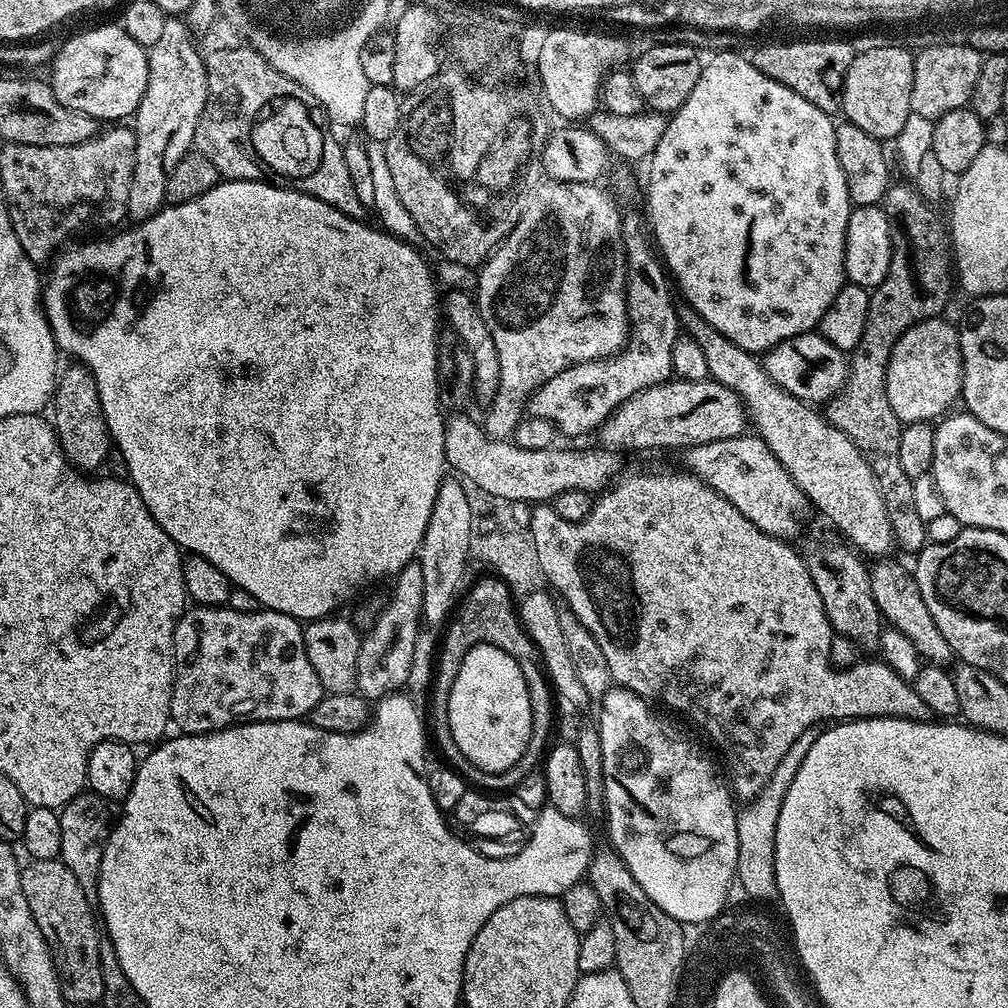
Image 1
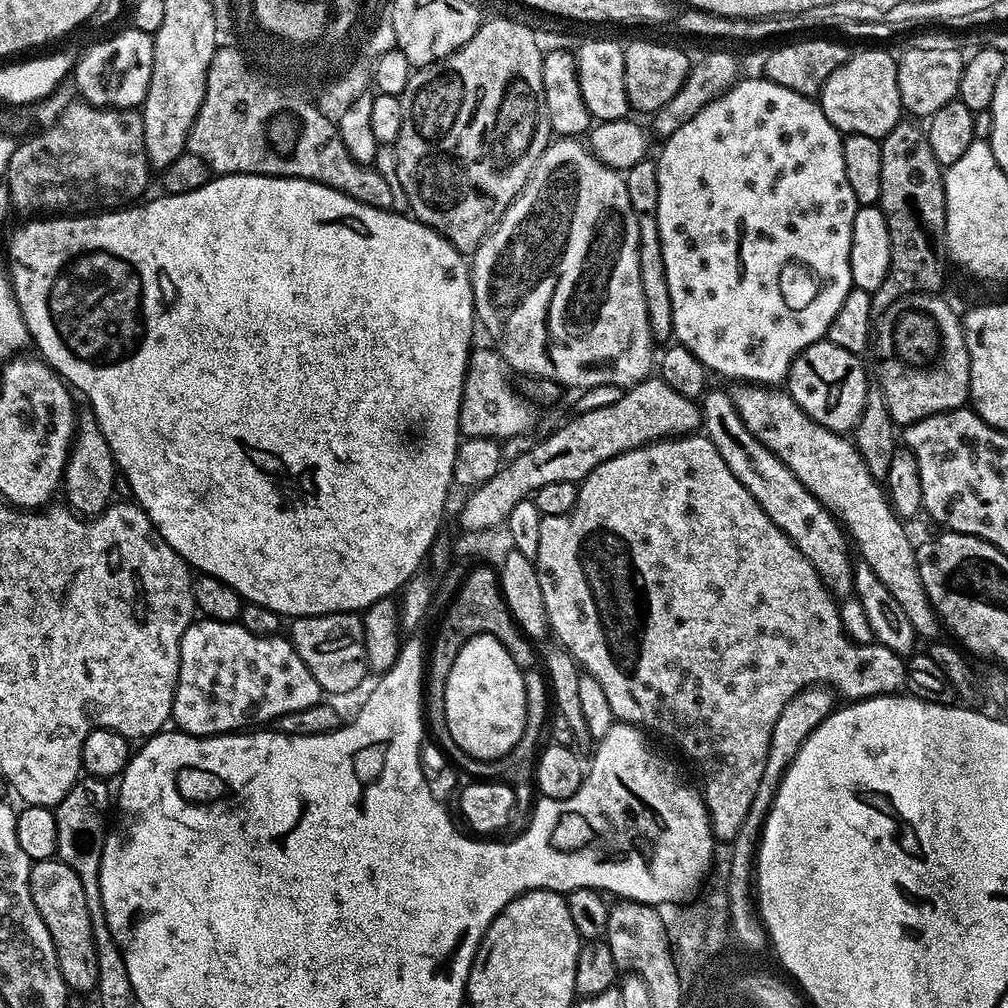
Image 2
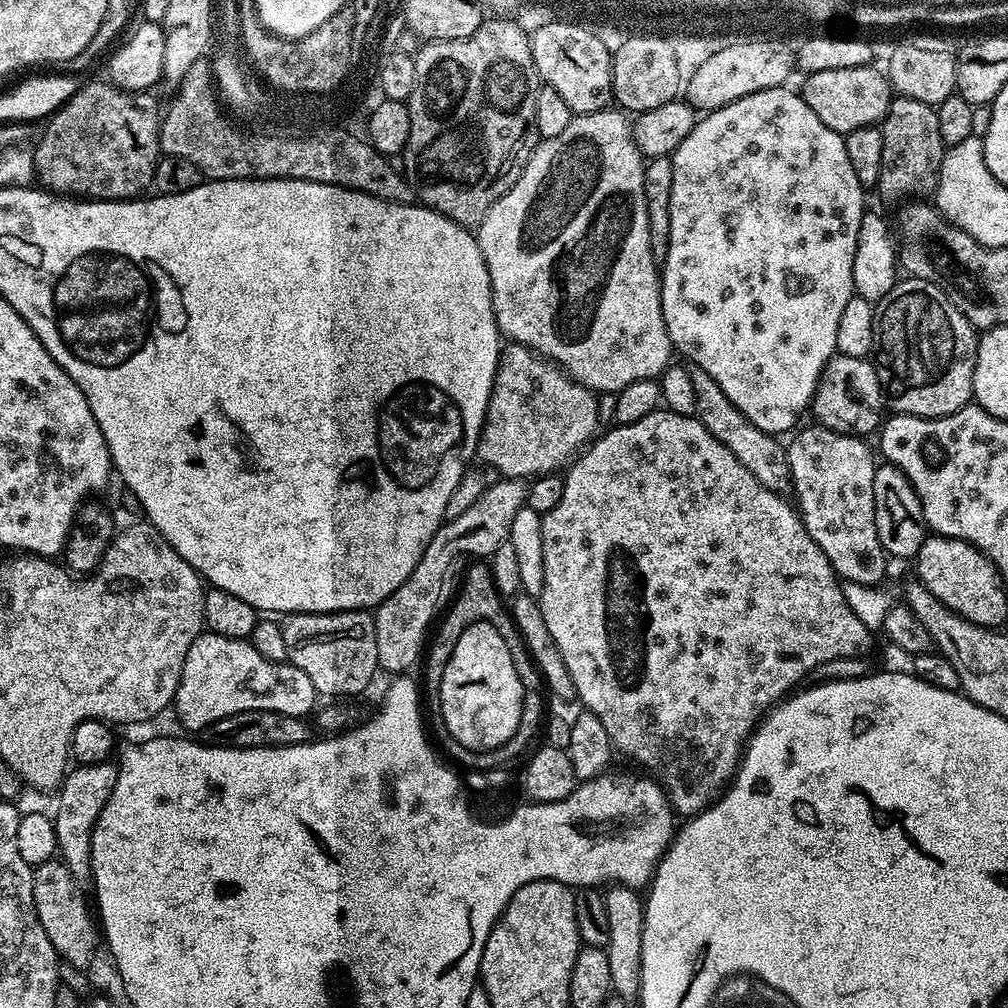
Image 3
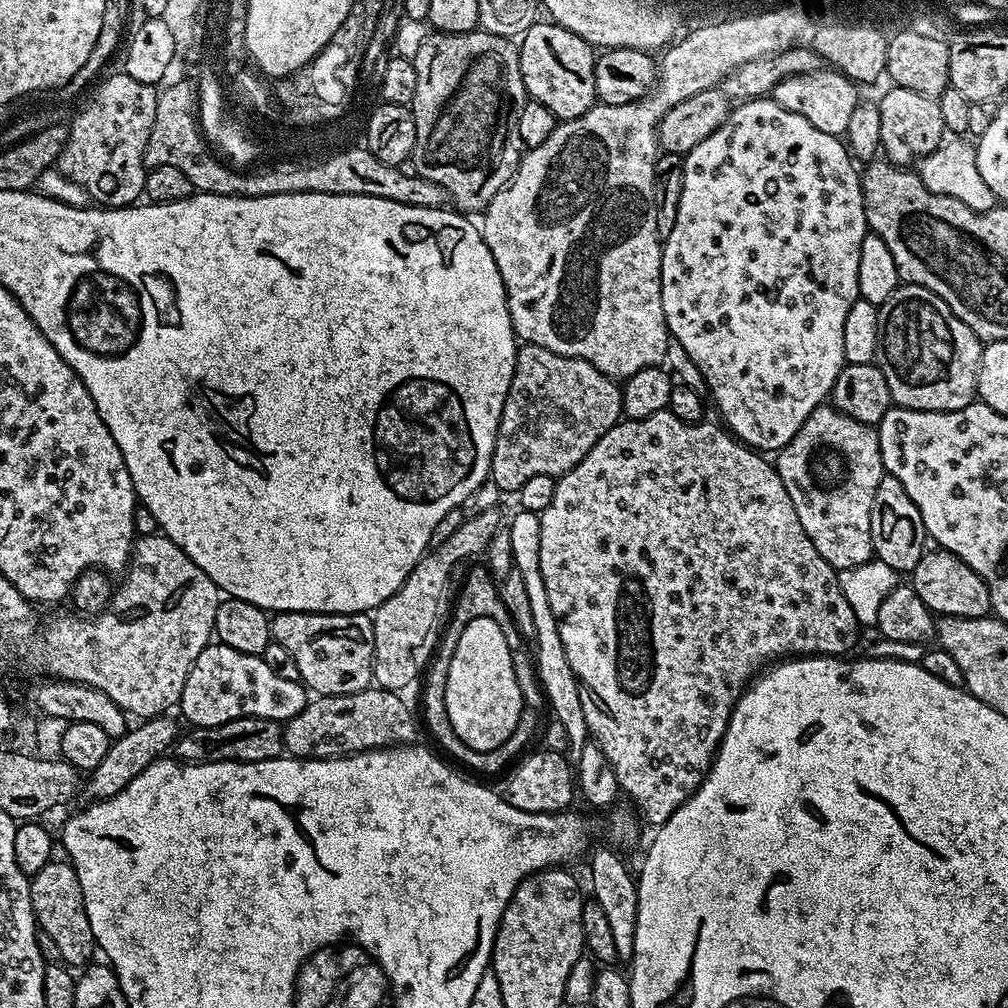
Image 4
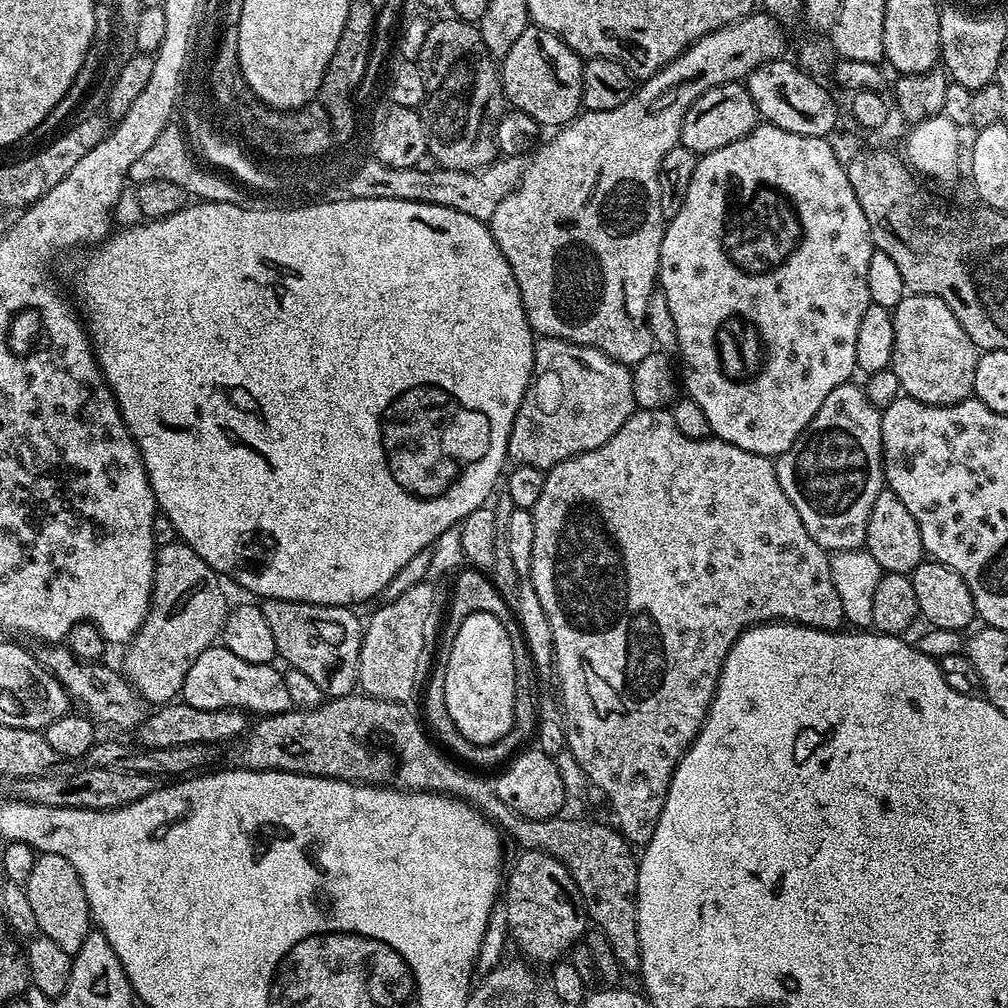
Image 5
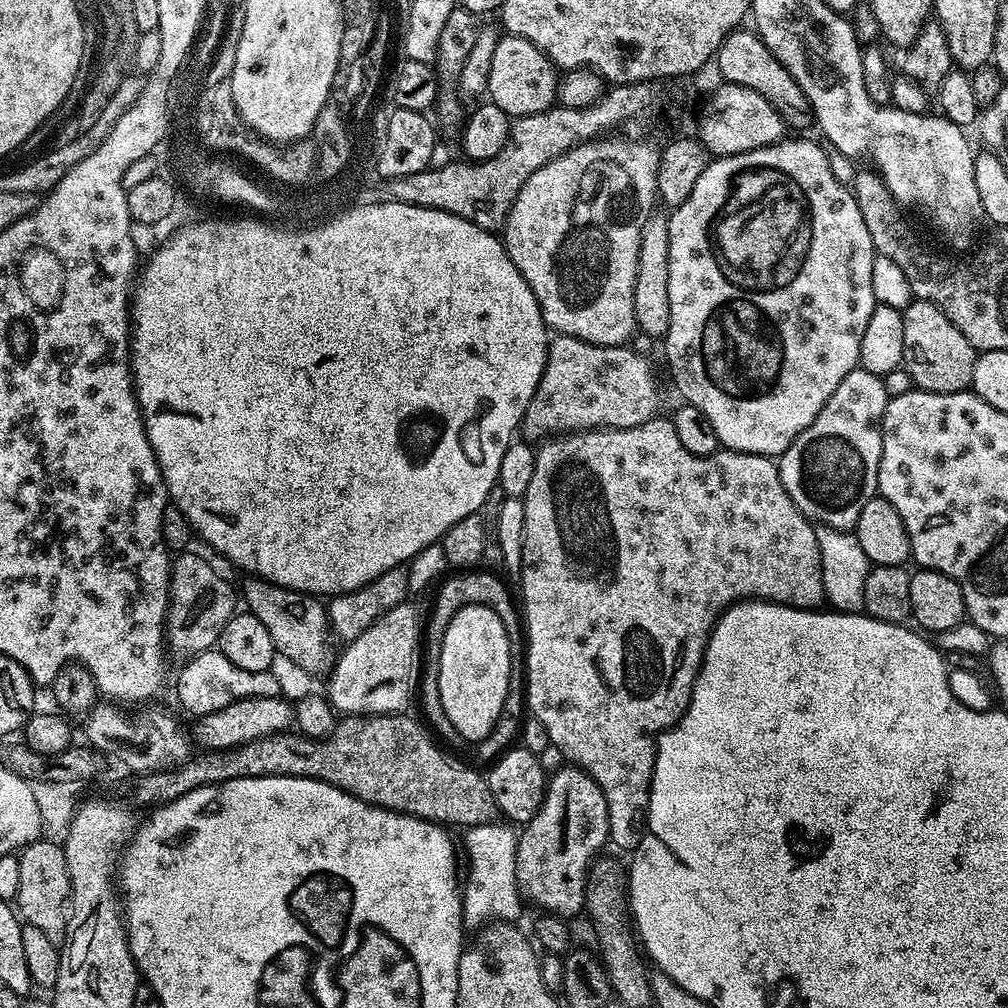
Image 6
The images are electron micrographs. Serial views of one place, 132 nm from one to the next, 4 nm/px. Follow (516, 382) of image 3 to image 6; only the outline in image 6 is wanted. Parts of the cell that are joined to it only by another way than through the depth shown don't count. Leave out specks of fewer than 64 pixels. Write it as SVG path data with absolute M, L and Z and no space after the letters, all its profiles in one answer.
M553 335L548 342L548 357L542 378L534 390L534 398L530 398L530 406L526 406L522 425L523 439L528 442L544 442L549 438L563 438L577 432L633 428L653 419L657 412L652 368L638 353L631 352L630 349L628 346L607 348L580 340L577 336Z

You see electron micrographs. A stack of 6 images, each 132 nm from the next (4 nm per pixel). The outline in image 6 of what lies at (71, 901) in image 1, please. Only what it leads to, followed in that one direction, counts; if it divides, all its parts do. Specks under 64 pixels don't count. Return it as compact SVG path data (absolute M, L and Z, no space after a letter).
M41 838L27 845L19 853L19 858L22 875L14 908L20 920L24 924L38 926L38 930L42 930L42 934L46 934L50 942L58 946L63 945L70 932L70 901L72 899L70 874L66 870L63 847L55 839Z

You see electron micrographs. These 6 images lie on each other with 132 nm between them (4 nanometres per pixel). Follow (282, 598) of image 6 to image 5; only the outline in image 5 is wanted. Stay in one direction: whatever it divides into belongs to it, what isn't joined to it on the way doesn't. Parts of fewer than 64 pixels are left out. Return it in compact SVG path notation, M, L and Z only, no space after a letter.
M264 600L260 604L274 633L276 654L286 658L289 669L302 671L328 698L349 695L360 674L362 620L348 606L307 604L293 600Z

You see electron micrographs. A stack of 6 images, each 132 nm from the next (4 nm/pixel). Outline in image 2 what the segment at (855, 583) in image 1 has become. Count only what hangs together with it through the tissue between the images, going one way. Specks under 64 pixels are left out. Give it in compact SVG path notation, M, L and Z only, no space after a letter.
M705 391L702 397L702 432L710 442L714 442L714 450L722 454L722 462L730 466L730 474L754 494L758 506L794 542L794 546L814 566L814 570L822 578L828 591L837 598L848 598L853 595L852 569L854 560L848 557L849 541L842 529L842 525L833 516L824 503L766 446L762 444L746 428L746 423L738 414L731 395L725 392Z

